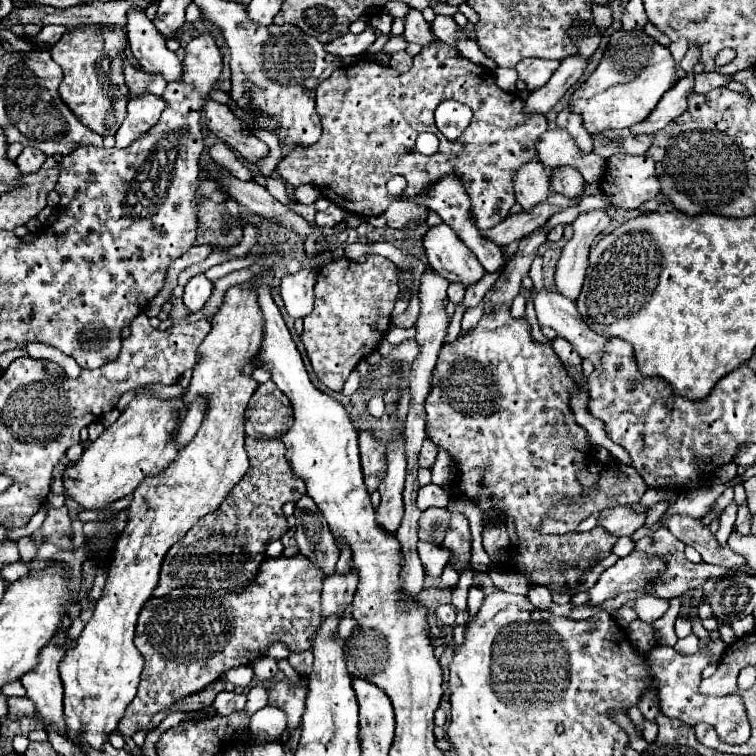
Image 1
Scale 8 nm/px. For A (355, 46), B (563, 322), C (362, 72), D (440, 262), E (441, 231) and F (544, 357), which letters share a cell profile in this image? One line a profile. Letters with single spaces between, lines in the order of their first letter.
A
B
C
D E
F

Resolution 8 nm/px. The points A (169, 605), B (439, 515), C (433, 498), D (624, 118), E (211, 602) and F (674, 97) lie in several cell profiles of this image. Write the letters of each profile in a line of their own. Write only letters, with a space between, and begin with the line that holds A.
A E
B
C
D
F

